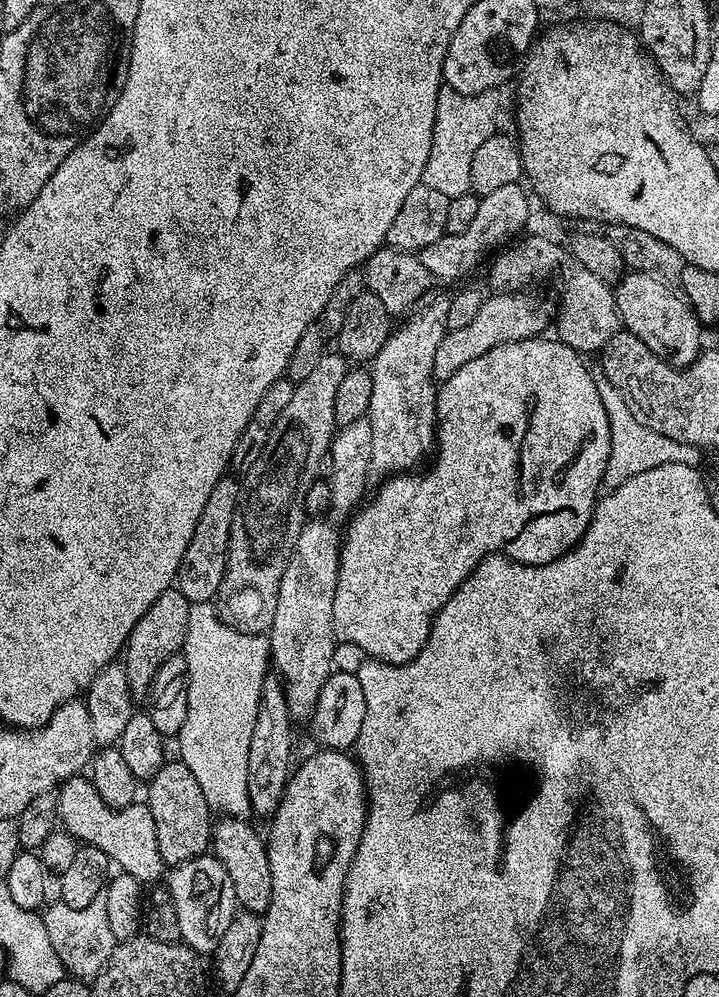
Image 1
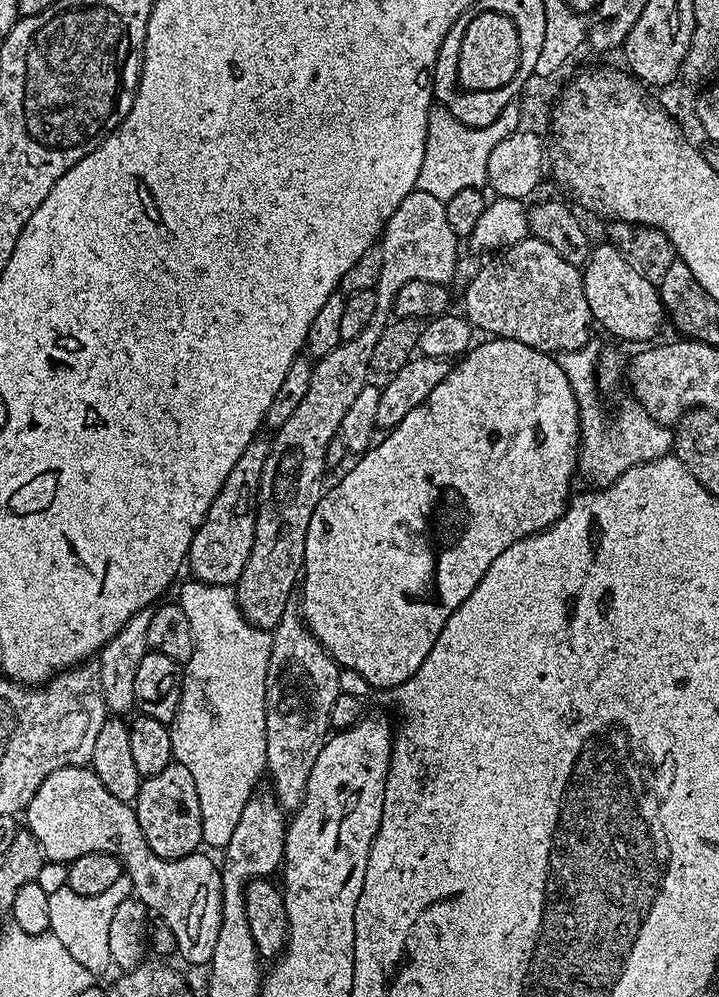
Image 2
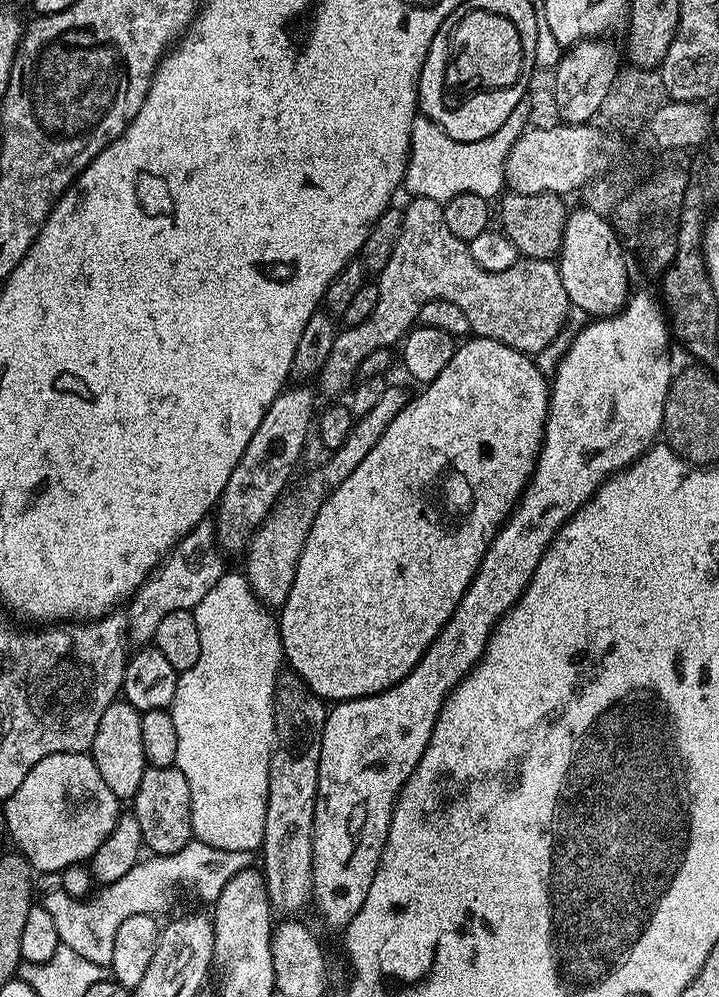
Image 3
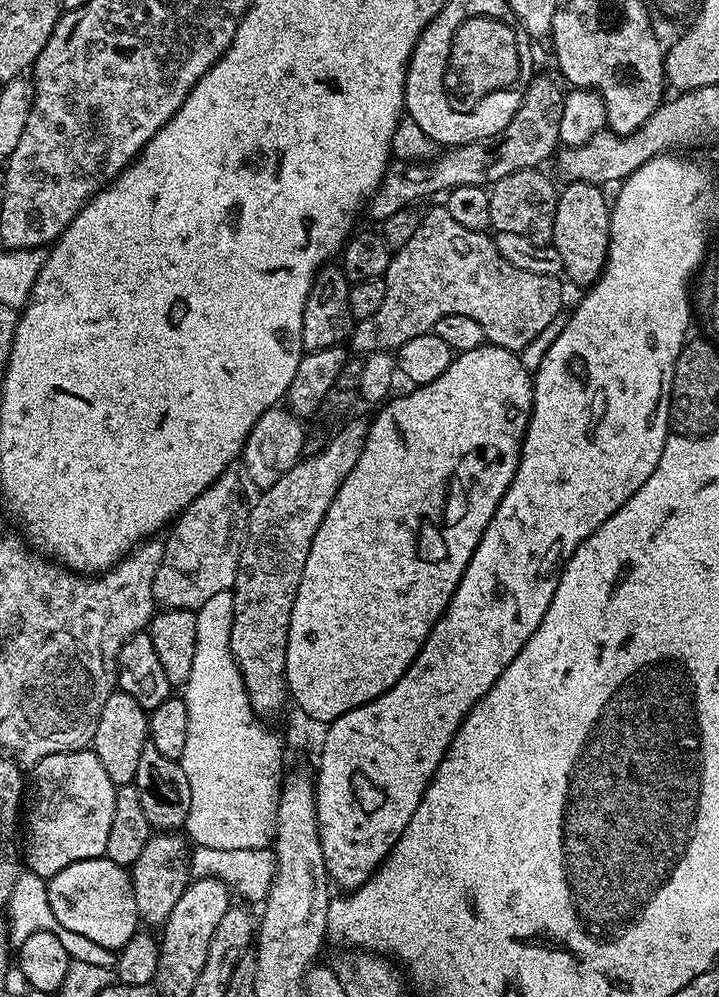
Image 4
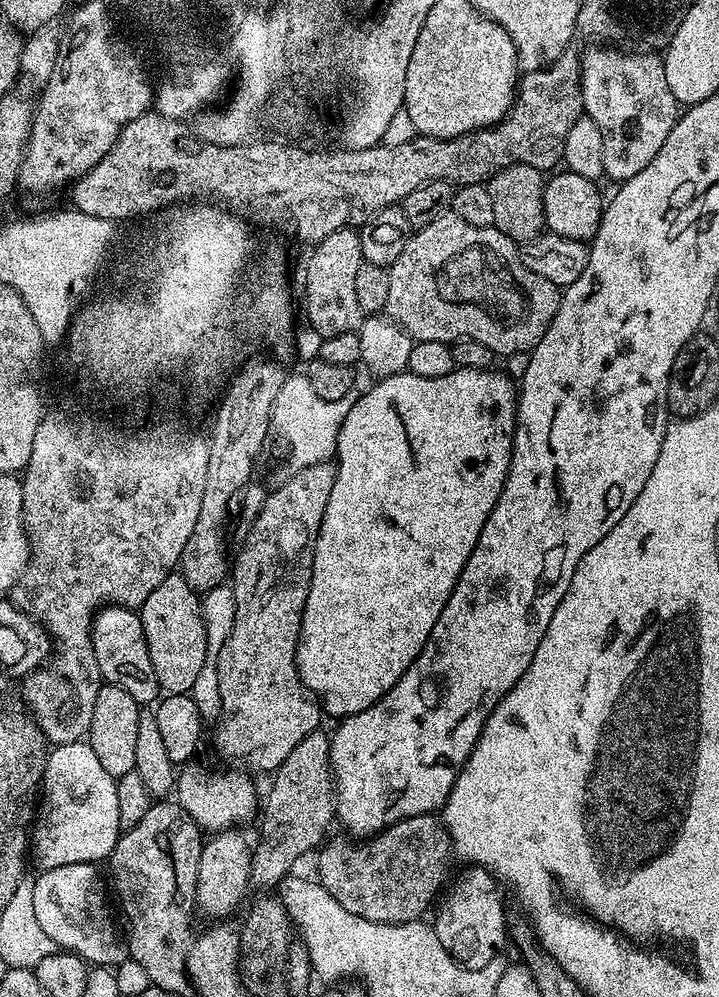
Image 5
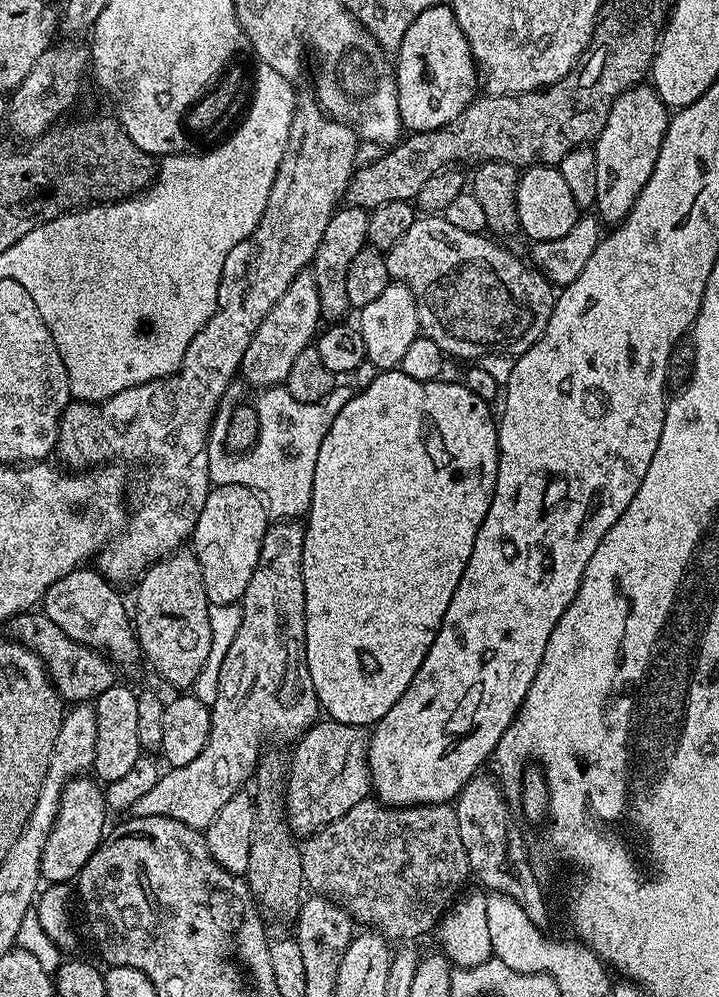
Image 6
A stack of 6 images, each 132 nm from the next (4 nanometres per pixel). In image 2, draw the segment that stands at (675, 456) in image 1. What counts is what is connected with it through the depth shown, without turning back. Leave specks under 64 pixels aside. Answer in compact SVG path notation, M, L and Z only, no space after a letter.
M592 347L559 353L557 360L579 404L581 446L577 455L577 475L587 483L587 487L595 490L616 484L618 478L634 466L669 455L673 451L674 431L667 425L654 422L640 404L629 402L601 434L602 424L598 418L600 410L594 403L594 392L598 389L597 370L602 352Z

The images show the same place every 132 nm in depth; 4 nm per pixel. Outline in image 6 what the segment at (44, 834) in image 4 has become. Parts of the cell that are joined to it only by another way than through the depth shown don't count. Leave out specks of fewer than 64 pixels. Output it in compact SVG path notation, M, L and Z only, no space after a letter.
M72 778L62 790L62 798L58 806L58 814L50 834L46 838L46 846L40 863L41 881L49 885L65 884L75 881L80 875L82 866L94 854L101 840L106 835L104 816L106 805L101 785L95 779Z

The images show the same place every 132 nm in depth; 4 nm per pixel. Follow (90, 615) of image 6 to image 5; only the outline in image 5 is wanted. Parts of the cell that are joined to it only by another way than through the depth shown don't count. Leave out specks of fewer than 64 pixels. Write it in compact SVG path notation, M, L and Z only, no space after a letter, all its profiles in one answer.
M111 606L101 608L92 618L92 649L94 658L98 658L98 670L103 683L122 686L122 690L126 690L126 694L130 694L130 698L142 706L151 705L161 695L158 678L154 678L154 666L150 666L150 650L146 650L146 634L142 630L139 611Z

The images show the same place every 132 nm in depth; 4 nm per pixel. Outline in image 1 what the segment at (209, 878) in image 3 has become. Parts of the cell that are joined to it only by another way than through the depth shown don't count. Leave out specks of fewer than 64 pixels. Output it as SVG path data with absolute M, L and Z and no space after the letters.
M100 892L98 898L94 898L90 906L82 906L82 910L74 910L74 906L59 902L52 903L43 909L42 915L46 934L50 934L50 942L54 942L54 950L64 964L65 973L78 980L91 981L108 967L118 943L106 918L106 894Z

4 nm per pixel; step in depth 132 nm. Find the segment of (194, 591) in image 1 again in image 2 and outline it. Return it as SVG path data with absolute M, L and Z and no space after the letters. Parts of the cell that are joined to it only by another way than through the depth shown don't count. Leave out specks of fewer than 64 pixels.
M257 438L246 446L246 450L242 450L242 458L234 462L234 470L230 470L226 482L222 482L218 498L210 502L210 510L202 526L198 526L194 542L190 542L186 568L203 584L235 586L240 581L242 570L246 570L246 558L250 558L250 550L254 546L256 499L260 497L262 466L266 466L269 447L267 439Z

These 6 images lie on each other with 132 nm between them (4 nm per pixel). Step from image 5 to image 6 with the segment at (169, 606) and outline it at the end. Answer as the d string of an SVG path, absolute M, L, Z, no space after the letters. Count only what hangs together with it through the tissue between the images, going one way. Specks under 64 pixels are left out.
M177 550L157 560L145 568L139 577L140 589L136 592L136 608L134 604L134 627L136 641L140 643L143 659L169 684L172 690L188 690L202 674L202 666L206 666L206 658L210 658L210 605L206 596L205 583L202 580L202 566L196 553L192 550Z

